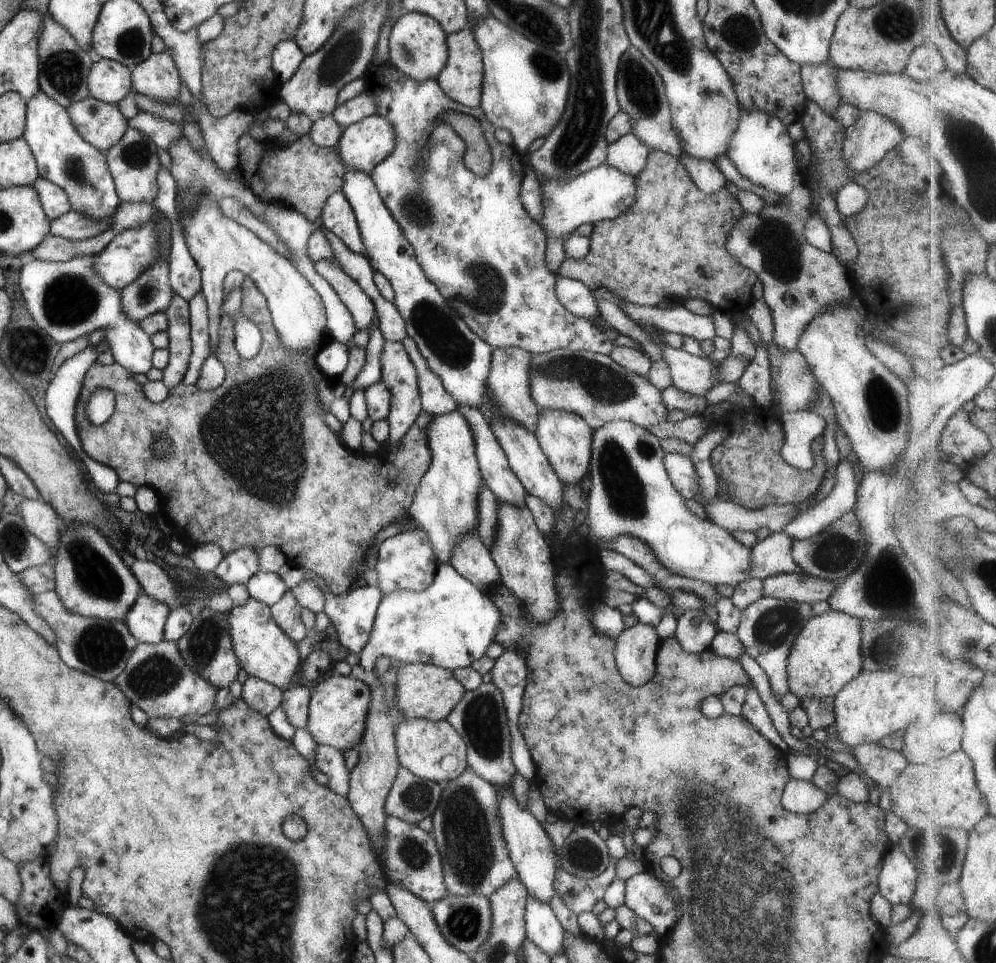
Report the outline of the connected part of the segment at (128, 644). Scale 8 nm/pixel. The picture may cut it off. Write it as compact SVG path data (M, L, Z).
M54 590L34 595L34 612L53 630L56 637L54 648L59 659L68 668L101 681L113 681L124 670L131 650L138 644L123 621L107 621L71 613Z

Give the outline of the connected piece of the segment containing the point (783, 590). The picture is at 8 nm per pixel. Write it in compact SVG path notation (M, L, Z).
M780 573L761 580L761 585L762 597L808 604L825 601L833 593L836 584L805 576L805 574Z

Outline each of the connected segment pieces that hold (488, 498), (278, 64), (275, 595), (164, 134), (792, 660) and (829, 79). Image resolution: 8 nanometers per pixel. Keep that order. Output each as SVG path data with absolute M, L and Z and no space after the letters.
M482 482L482 488L478 497L478 528L476 536L482 541L485 549L491 549L496 542L498 532L498 503L490 494L487 486Z
M285 36L273 48L272 70L280 83L285 83L299 67L303 60L303 52L294 42L292 36Z
M257 571L253 574L246 586L249 597L267 607L275 604L287 590L277 573L264 571Z
M146 113L135 114L126 120L126 129L136 129L145 137L148 137L155 147L168 149L168 145L181 134L181 127L177 124L163 121L161 118L147 115Z
M827 610L803 624L787 652L786 684L797 699L835 697L861 671L860 620L840 611Z
M829 62L800 66L801 85L806 101L817 104L831 118L832 110L843 103L839 99L834 86L833 67L835 66Z

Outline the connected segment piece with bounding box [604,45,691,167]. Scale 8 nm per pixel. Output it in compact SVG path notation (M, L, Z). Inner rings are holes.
M632 45L621 54L619 60L619 69L617 75L616 83L616 98L618 101L619 111L609 120L606 125L605 141L609 144L617 140L618 137L623 136L623 134L631 132L645 147L648 149L654 149L685 163L688 167L691 166L691 162L686 156L683 156L681 151L681 144L673 131L670 113L668 108L668 101L664 92L664 83L659 77L657 70L650 64L644 57L641 51L634 48Z

